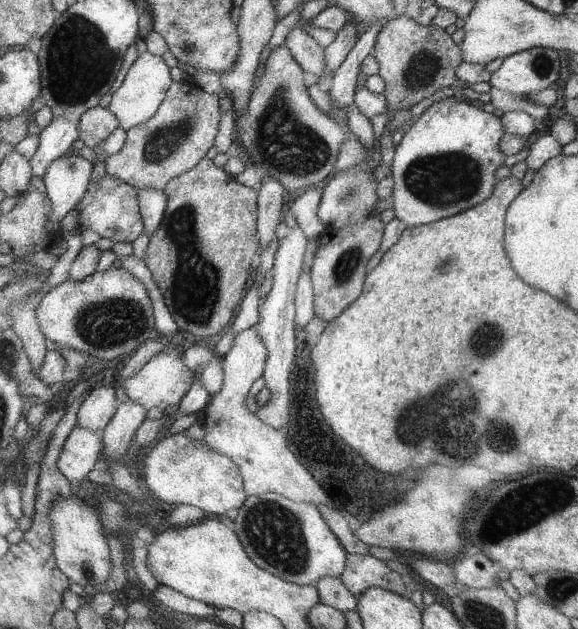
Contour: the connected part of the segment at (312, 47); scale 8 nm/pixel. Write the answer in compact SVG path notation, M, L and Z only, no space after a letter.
M302 25L295 26L287 32L285 46L291 51L304 72L312 72L320 78L325 78L323 76L323 70L325 70L323 52L325 50L312 36L303 32Z

